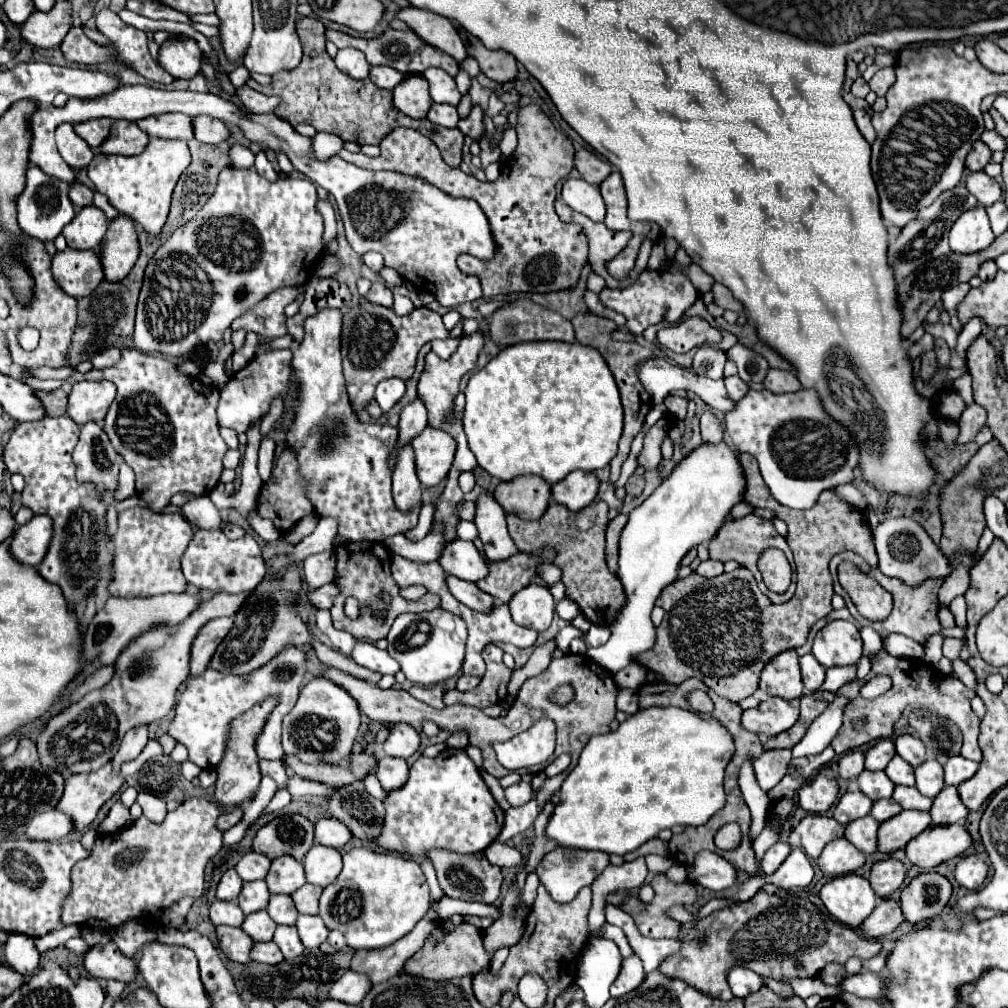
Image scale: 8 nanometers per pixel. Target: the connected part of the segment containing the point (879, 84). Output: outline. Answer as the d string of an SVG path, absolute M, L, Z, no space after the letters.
M881 68L879 72L875 72L875 76L869 80L869 86L871 90L877 94L877 96L885 96L887 90L895 84L895 72L893 68Z

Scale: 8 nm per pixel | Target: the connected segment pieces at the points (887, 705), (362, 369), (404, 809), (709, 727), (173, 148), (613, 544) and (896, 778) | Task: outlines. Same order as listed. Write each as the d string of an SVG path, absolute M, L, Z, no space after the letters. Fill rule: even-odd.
M881 650L879 654L875 654L877 660L873 662L873 668L871 668L871 674L867 676L867 680L853 680L849 684L845 684L839 694L847 696L849 698L849 704L845 706L845 716L843 716L843 726L839 730L839 734L835 736L833 740L833 748L837 754L845 754L853 748L859 748L867 742L873 742L873 740L881 740L881 738L889 738L893 734L893 726L895 722L899 720L901 712L905 706L919 706L919 708L927 708L931 712L937 712L937 714L943 714L947 718L951 718L963 732L963 748L961 748L961 756L963 758L969 758L969 760L975 760L979 762L981 760L981 750L979 750L979 744L977 744L977 738L979 738L979 724L981 720L973 714L969 702L971 698L975 696L973 690L969 690L959 678L953 678L953 676L937 676L935 674L935 680L933 680L933 670L925 664L919 664L919 668L911 662L911 660L899 660L899 658L893 658L889 656L885 650ZM875 676L889 676L891 678L891 688L873 698L873 700L865 700L861 698L859 690L865 682L869 682L871 678ZM855 722L863 722L863 728L861 730L855 730Z
M361 300L351 310L345 310L341 330L341 354L351 406L355 410L365 408L365 404L373 400L373 392L379 380L393 376L409 380L415 372L415 362L421 346L435 338L449 338L449 332L443 326L441 316L425 306L415 308L407 316L397 316L391 308L375 306L367 300Z
M447 748L435 758L421 756L411 768L409 782L401 790L389 792L383 804L387 816L383 834L375 844L411 856L423 856L435 846L459 854L485 850L499 836L505 816L473 760L467 758L465 750L455 748Z
M675 706L638 710L619 724L615 732L593 736L581 752L577 766L565 778L559 790L559 806L547 826L547 836L561 846L601 850L607 854L627 854L655 838L661 830L675 824L703 826L717 810L725 806L723 774L735 754L733 736L715 718L701 718Z
M151 138L147 148L137 156L97 154L87 168L87 174L95 184L97 192L107 196L109 204L117 208L119 214L131 218L133 222L141 224L145 232L157 236L161 234L167 222L173 188L179 176L183 174L183 170L189 166L189 162L191 162L191 154L187 142Z
M617 514L607 526L607 566L611 572L617 572L617 552L619 552L619 536L623 526L627 524L625 514Z
M895 756L895 758L889 762L885 774L887 774L895 784L915 786L915 776L913 776L911 764L907 764L907 762L905 762L903 758L899 758L899 756Z

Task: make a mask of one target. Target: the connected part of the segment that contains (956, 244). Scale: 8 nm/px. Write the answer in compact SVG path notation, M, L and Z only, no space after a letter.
M975 206L963 212L949 232L949 246L953 252L973 254L985 250L995 240L995 234L989 226L989 218L983 206Z

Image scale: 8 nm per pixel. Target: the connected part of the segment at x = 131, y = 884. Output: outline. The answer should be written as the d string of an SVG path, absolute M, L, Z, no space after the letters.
M195 796L169 812L163 824L153 824L145 816L141 816L129 828L97 840L91 858L77 862L71 870L71 892L63 900L61 922L65 926L77 924L113 930L129 920L153 920L183 896L199 898L203 892L205 866L221 850L221 834L219 830L215 830L215 820L219 818L219 814L221 806L217 802Z

